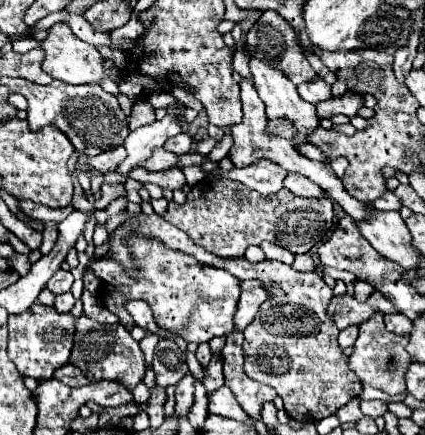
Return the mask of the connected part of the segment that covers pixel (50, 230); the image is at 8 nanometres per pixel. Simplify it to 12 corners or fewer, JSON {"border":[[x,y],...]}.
{"border":[[46,221],[40,245],[42,255],[54,247],[58,227],[56,221]]}

